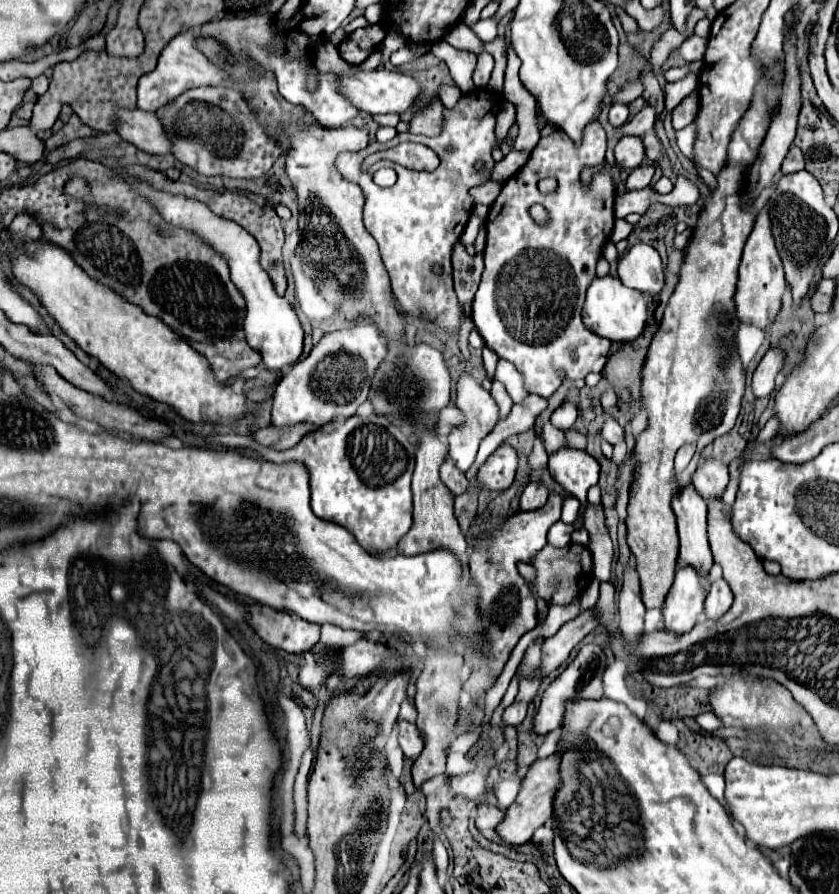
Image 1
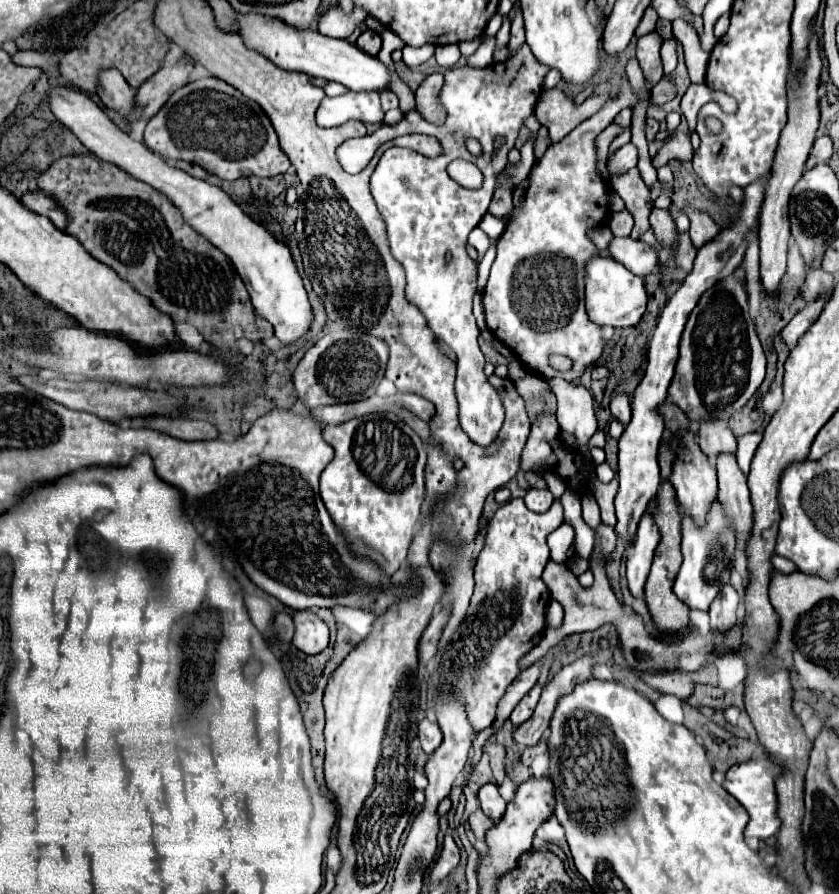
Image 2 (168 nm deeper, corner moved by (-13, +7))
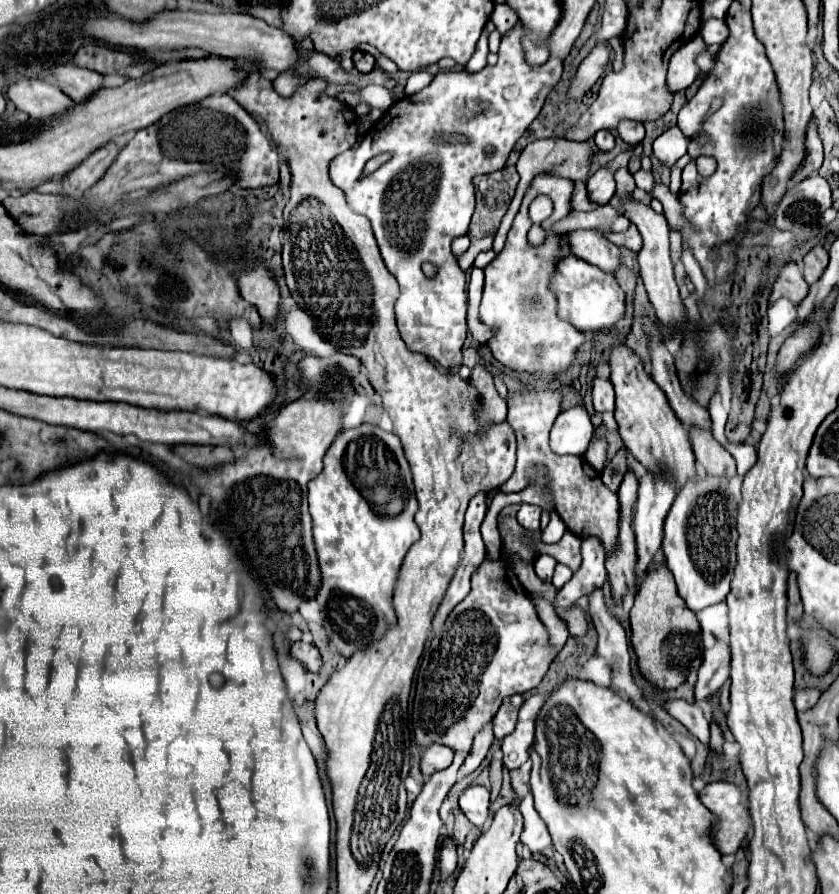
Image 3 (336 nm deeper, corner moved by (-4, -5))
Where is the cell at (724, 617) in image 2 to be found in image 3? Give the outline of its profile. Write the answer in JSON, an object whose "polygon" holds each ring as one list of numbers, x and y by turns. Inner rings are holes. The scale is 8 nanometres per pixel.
{"polygon":[[716,638,712,648,704,648,702,666,698,670,698,682,696,682,696,700,710,698,726,682,728,670,730,670,728,644]]}

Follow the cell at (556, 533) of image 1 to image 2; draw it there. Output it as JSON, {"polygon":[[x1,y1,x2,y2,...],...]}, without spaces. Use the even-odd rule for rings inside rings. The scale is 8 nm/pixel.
{"polygon":[[569,524,559,526,551,536,547,536,547,544,549,544,549,552,551,552,551,560,555,562,565,562,569,560,575,550,573,550,573,528]]}

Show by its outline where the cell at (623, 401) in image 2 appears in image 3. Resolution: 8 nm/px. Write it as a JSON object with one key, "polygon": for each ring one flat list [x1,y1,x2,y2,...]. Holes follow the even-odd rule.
{"polygon":[[594,378,592,384,592,400,594,400,594,410,596,412,614,412,614,386,610,380,604,378]]}

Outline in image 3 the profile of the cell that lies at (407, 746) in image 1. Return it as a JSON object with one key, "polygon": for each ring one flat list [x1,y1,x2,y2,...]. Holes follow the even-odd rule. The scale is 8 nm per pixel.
{"polygon":[[442,744,426,746,426,750,422,752,422,758,420,758,420,770,422,770,424,778,432,776,436,770,448,768,452,756,454,756,454,752,448,746,442,746]]}

